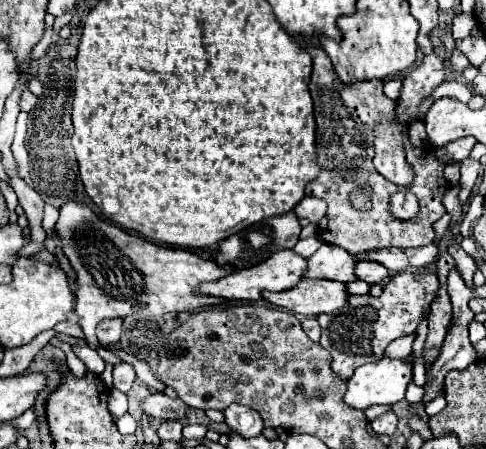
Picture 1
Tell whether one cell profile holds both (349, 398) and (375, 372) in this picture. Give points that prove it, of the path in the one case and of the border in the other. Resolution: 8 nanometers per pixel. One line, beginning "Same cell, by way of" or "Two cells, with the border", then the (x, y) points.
Same cell, by way of (362, 384)

